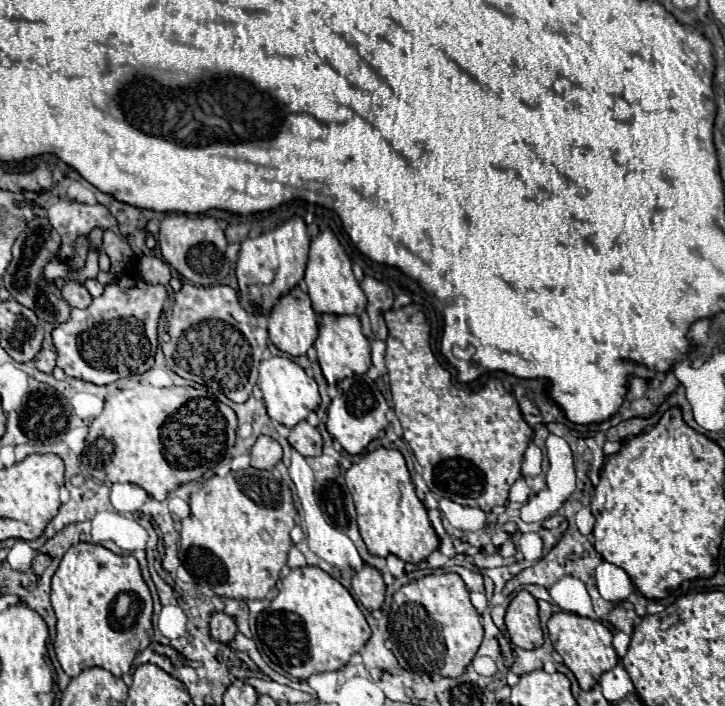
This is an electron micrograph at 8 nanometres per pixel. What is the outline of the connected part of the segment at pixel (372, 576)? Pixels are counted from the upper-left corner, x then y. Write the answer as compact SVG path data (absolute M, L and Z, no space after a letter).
M364 564L364 568L360 572L356 572L352 578L352 590L364 608L368 608L368 610L382 608L386 586L382 582L382 574L376 568Z

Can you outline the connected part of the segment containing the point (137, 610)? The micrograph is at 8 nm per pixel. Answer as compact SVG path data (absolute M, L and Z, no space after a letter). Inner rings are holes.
M74 544L62 558L56 574L52 576L52 608L56 612L56 640L54 652L62 670L74 678L88 668L104 668L114 676L124 676L132 668L132 660L140 650L150 644L152 636L152 598L146 582L142 580L138 560L130 554L114 554L100 544Z

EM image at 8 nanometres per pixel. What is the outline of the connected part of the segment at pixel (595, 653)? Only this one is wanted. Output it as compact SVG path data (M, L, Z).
M556 612L548 620L548 634L554 650L562 656L564 664L572 670L582 690L590 690L600 680L602 672L608 672L610 668L614 668L614 664L618 664L618 654L612 646L612 630L596 620L582 618L570 612Z

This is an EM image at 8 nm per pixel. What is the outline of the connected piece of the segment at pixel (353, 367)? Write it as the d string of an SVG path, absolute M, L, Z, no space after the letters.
M322 316L320 336L314 342L314 348L318 352L322 374L332 388L336 388L338 380L344 380L346 376L366 374L370 368L370 344L362 334L360 320L356 316Z

